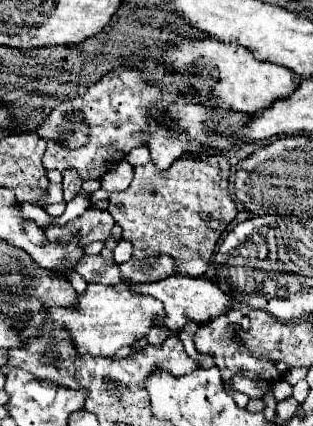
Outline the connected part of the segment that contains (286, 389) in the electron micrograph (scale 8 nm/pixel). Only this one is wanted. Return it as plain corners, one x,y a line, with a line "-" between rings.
286,379
274,381
274,383
272,383
272,393
274,393
276,401
282,401
282,399
286,399
286,397
292,395
292,385
290,385

